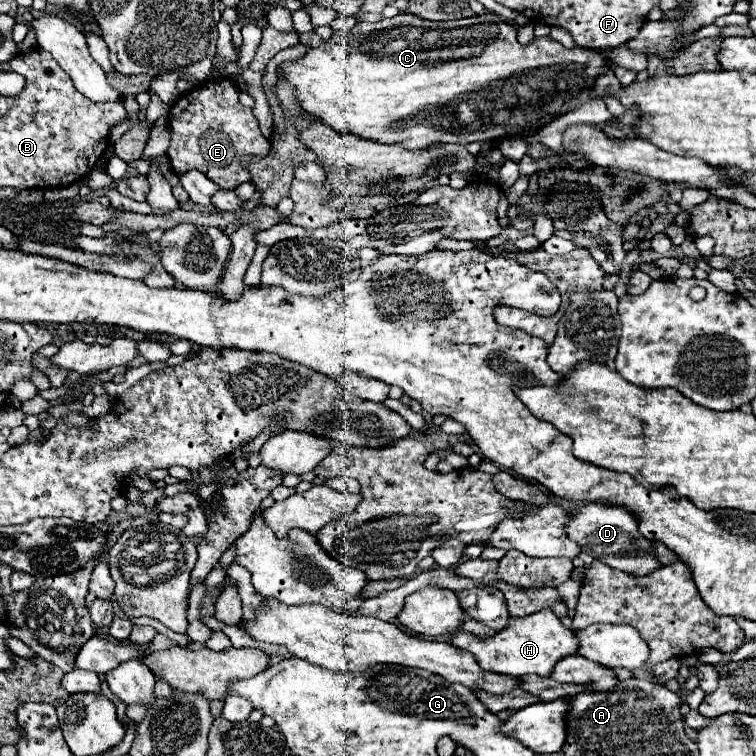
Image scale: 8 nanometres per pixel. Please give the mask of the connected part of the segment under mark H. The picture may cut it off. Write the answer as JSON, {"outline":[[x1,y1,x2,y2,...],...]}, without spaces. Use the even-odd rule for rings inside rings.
{"outline":[[542,609,524,619,512,617,504,631,486,639,460,631,456,637,452,637,452,643,464,651,470,651,484,671,494,671,510,677,522,677,528,673,548,677,552,673,552,667,560,659,574,655,578,651,578,637,574,635,574,631,566,629,560,623,560,619,554,615,552,609]]}

